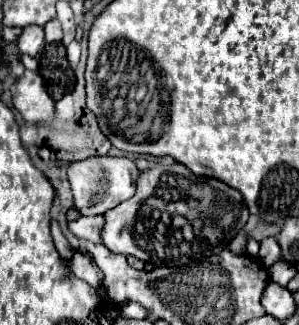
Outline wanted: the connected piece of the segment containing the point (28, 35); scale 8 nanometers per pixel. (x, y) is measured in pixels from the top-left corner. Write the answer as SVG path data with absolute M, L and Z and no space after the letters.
M28 25L22 29L22 35L16 39L16 47L20 53L26 53L30 57L38 57L44 47L44 29L38 25Z

